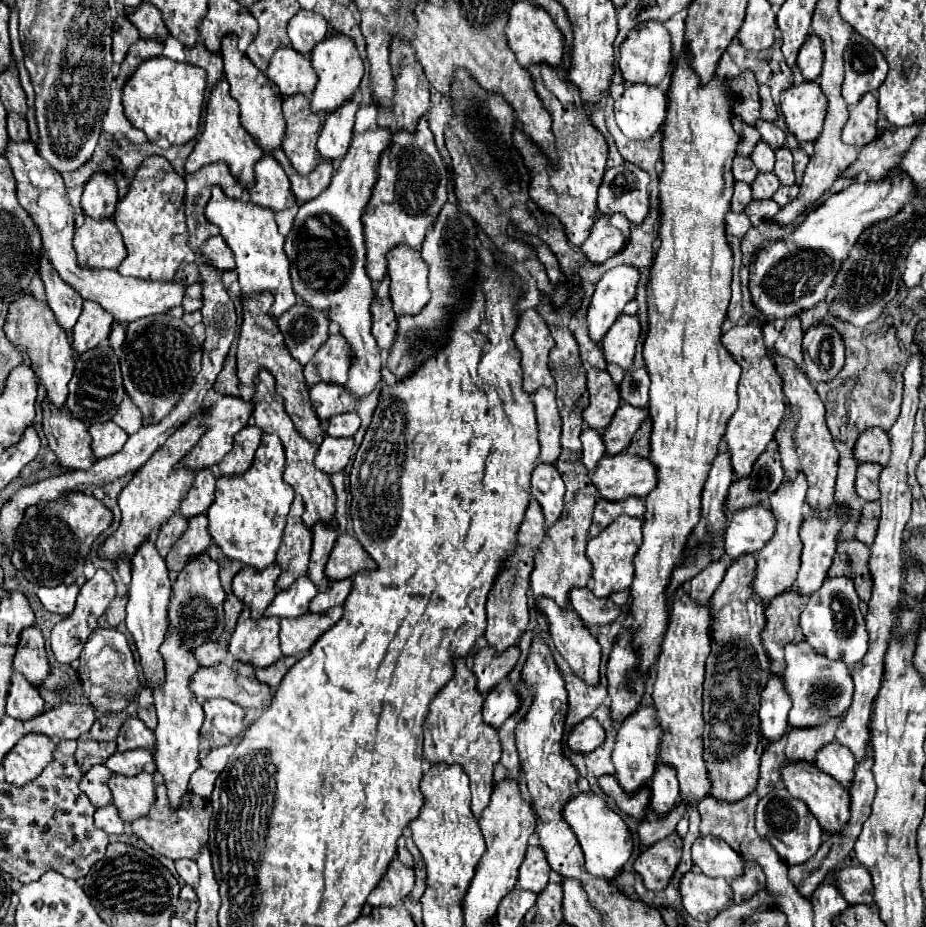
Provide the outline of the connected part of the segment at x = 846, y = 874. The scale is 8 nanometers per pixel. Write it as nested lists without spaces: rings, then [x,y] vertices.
[[[840,867],[834,871],[834,883],[840,887],[840,893],[844,899],[848,899],[848,905],[866,903],[872,905],[872,877],[866,871],[866,867]]]

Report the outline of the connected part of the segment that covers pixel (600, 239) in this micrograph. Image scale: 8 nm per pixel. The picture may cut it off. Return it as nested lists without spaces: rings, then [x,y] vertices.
[[[624,215],[600,217],[596,225],[592,225],[590,237],[580,249],[592,265],[600,265],[624,249],[624,245],[628,243],[628,235],[630,225],[628,219],[624,219]]]

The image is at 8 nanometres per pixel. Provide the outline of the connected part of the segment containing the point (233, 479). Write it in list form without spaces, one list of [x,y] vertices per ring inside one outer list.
[[[264,433],[252,467],[242,475],[224,475],[216,481],[216,499],[210,505],[206,517],[210,521],[210,535],[226,557],[266,569],[274,563],[276,551],[282,541],[282,531],[294,491],[282,479],[284,473],[284,449],[280,437]]]

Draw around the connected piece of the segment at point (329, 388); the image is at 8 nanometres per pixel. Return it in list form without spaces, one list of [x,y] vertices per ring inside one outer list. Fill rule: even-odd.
[[[316,383],[310,387],[312,409],[316,411],[316,415],[320,419],[330,419],[332,415],[348,411],[348,407],[340,399],[342,391],[344,391],[344,387],[336,385],[336,383]]]

